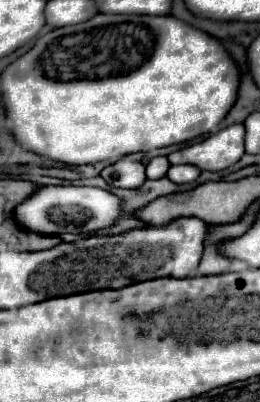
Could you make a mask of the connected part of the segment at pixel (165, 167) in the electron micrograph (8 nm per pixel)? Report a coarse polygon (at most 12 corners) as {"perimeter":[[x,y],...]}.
{"perimeter":[[166,156],[152,158],[146,176],[164,178],[170,170]]}

